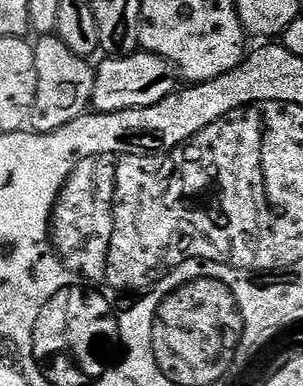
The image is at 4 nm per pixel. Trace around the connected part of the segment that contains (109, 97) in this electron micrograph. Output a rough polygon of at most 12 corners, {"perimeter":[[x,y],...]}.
{"perimeter":[[151,52],[103,59],[94,112],[156,106],[180,84]]}

